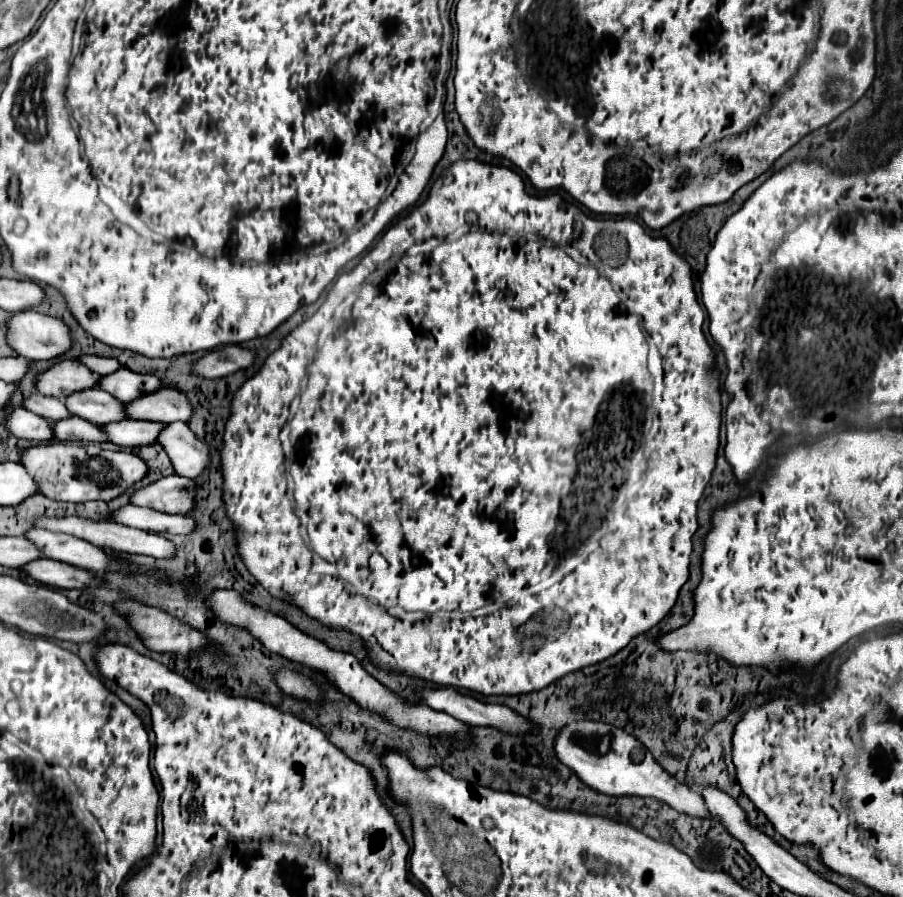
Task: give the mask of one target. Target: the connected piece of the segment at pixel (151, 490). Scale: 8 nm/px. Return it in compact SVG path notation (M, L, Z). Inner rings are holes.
M171 475L135 491L131 503L163 513L189 513L195 509L197 489L193 479Z

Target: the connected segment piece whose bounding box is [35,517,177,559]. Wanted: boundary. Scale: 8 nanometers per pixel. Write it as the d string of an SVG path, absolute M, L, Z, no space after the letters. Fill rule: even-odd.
M41 517L35 521L35 527L43 527L49 531L61 531L61 533L69 533L81 539L87 539L89 543L97 545L97 547L109 547L113 551L119 553L137 553L137 555L149 555L155 559L173 559L177 555L177 547L155 533L147 533L141 529L133 529L133 527L125 527L119 523L109 523L109 521L89 521L89 519L81 519L81 517L63 517L63 519L49 519L49 517Z

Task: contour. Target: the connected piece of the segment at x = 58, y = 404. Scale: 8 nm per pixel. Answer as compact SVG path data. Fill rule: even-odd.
M41 393L31 395L23 403L23 407L41 415L41 417L45 417L45 419L49 419L49 421L59 421L59 419L69 419L71 417L71 411L67 411L67 405L61 399L47 397L47 395L41 395Z

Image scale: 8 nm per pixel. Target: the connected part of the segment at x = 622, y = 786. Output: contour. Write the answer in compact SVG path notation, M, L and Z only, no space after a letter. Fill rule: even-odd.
M589 719L567 723L565 727L559 729L559 733L555 737L555 755L563 765L567 765L571 771L575 771L575 775L587 787L591 787L599 793L615 795L615 797L623 797L623 795L655 797L655 799L671 805L673 809L681 811L681 813L689 813L689 815L695 815L695 817L711 817L705 803L703 803L701 793L689 789L687 785L679 783L673 775L669 775L659 763L655 763L655 757L651 755L651 751L647 751L647 747L639 739L635 739L631 733L627 733L619 727L613 727L613 725L607 725L607 723L601 723L601 721L589 721Z

